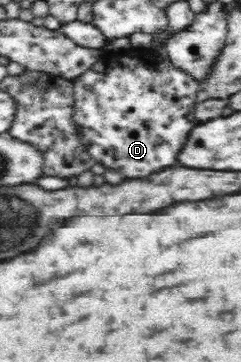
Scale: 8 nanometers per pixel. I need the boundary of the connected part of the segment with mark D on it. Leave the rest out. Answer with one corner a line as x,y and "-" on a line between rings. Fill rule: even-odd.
146,52
146,54
142,54
142,60
140,60
140,58
130,58
130,60
126,60
126,64
104,64
103,60
98,60
86,72
83,72
72,81
73,96
75,99
72,108
74,109
74,112
72,112
72,119
74,119
75,126
77,126
77,130
79,130
77,133
79,140
87,147
88,155
90,155
90,158
93,159
95,163
102,164
107,170
119,172
124,179
146,178
156,172
164,171
165,168
175,167
179,164
178,156
181,154
182,148
186,145
190,134
197,125
193,116
194,110
196,110
196,106
199,103
197,96
201,90
200,81
198,81
192,73
174,67
174,63
168,60
168,58
164,58
164,66
162,66
160,62
156,64
154,58
152,58
152,52

